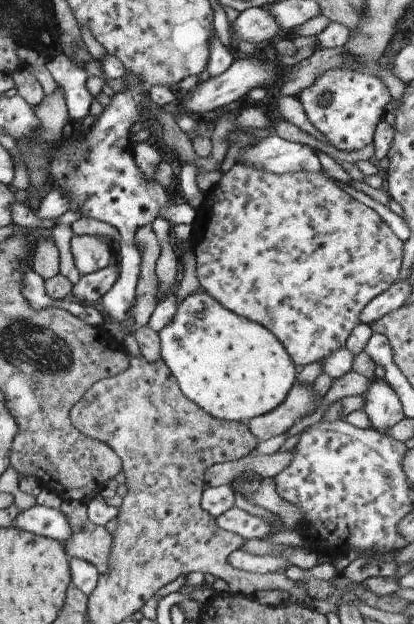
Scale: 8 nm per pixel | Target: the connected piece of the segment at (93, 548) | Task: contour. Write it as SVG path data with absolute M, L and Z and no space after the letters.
M78 500L63 501L59 510L67 517L73 536L62 544L68 556L85 559L95 566L99 574L109 570L109 548L112 535L109 530L93 524L88 517L88 503Z

